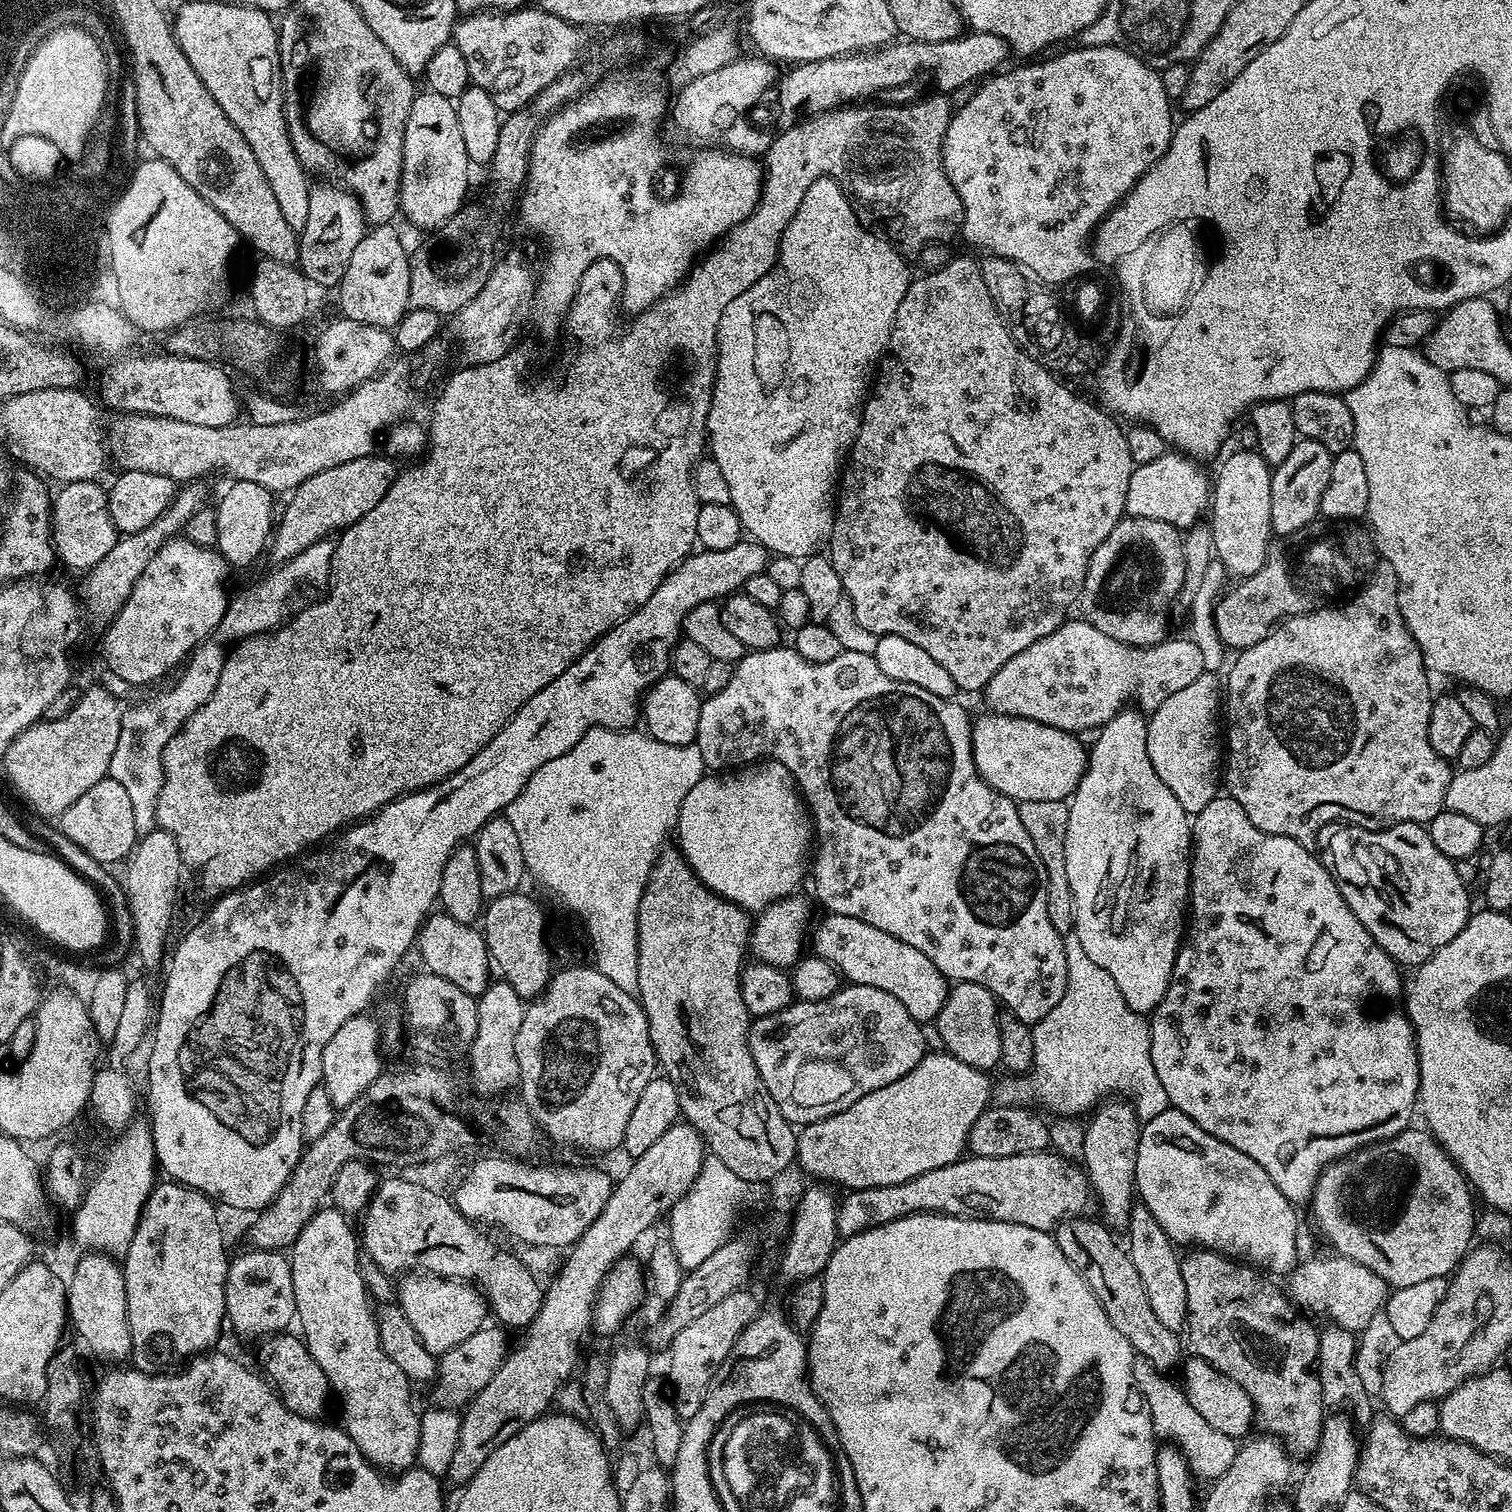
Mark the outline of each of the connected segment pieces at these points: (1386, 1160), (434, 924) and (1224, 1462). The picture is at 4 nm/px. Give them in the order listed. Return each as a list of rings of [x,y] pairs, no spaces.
[[[1410,1126],[1405,1132],[1400,1132],[1389,1140],[1379,1140],[1376,1144],[1367,1144],[1365,1148],[1359,1148],[1357,1152],[1351,1152],[1349,1156],[1342,1157],[1332,1164],[1327,1164],[1316,1179],[1316,1189],[1312,1191],[1310,1209],[1312,1208],[1312,1220],[1320,1227],[1324,1240],[1329,1244],[1331,1251],[1338,1256],[1345,1256],[1358,1266],[1366,1266],[1366,1270],[1374,1270],[1378,1278],[1387,1282],[1389,1289],[1395,1290],[1402,1286],[1414,1286],[1417,1282],[1423,1282],[1425,1278],[1448,1278],[1456,1271],[1465,1254],[1473,1247],[1472,1236],[1477,1235],[1476,1218],[1478,1215],[1477,1201],[1474,1199],[1473,1189],[1467,1178],[1461,1172],[1460,1167],[1442,1150],[1431,1132],[1423,1127]]]
[[[446,914],[436,915],[429,915],[416,937],[415,947],[420,948],[423,967],[436,976],[446,978],[446,982],[454,982],[458,990],[478,998],[488,989],[494,976],[494,965],[488,955],[488,943],[484,940],[483,931],[471,924],[462,924]]]
[[[1168,1378],[1158,1379],[1162,1380],[1139,1381],[1140,1393],[1144,1395],[1150,1410],[1153,1430],[1161,1441],[1180,1449],[1191,1475],[1197,1481],[1200,1479],[1215,1482],[1222,1474],[1226,1474],[1226,1470],[1230,1470],[1236,1457],[1237,1441],[1222,1434],[1222,1430],[1214,1430],[1214,1426],[1210,1426],[1210,1422],[1206,1422],[1206,1418],[1202,1418],[1202,1414],[1194,1410],[1194,1406],[1190,1406],[1179,1383],[1171,1384],[1166,1380]]]

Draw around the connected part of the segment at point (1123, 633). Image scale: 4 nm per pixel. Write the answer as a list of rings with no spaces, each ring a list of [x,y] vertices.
[[[1125,515],[1124,519],[1118,522],[1118,526],[1114,526],[1114,530],[1110,530],[1106,542],[1102,542],[1102,546],[1098,546],[1098,550],[1094,550],[1094,554],[1090,558],[1090,566],[1086,570],[1086,578],[1084,579],[1084,591],[1080,593],[1078,601],[1079,607],[1084,607],[1083,619],[1090,621],[1094,626],[1098,626],[1098,630],[1102,630],[1102,634],[1110,634],[1110,638],[1123,644],[1131,644],[1133,648],[1147,648],[1149,644],[1160,643],[1169,635],[1168,616],[1170,617],[1172,603],[1176,601],[1176,595],[1184,581],[1183,545],[1181,529],[1174,527],[1170,522],[1158,522],[1154,518],[1134,518]]]

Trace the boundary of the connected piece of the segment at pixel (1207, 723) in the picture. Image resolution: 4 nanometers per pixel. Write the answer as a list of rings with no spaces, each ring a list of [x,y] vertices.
[[[1205,670],[1190,686],[1166,698],[1147,717],[1146,750],[1158,778],[1178,798],[1182,810],[1195,814],[1218,795],[1222,784],[1222,680]]]

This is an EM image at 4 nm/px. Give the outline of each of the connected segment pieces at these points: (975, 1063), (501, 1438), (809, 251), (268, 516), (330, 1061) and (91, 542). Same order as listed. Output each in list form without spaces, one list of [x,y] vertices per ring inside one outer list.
[[[953,983],[948,990],[948,997],[937,1014],[934,1027],[940,1035],[943,1051],[958,1058],[966,1066],[981,1070],[992,1070],[1000,1064],[1002,1038],[998,1038],[998,1001],[986,986],[981,984]]]
[[[677,1122],[670,1130],[666,1130],[666,1134],[662,1134],[662,1138],[658,1138],[658,1142],[654,1142],[654,1146],[650,1146],[650,1150],[646,1150],[646,1154],[635,1157],[631,1161],[632,1165],[629,1166],[628,1173],[621,1180],[615,1181],[610,1198],[606,1202],[606,1210],[602,1210],[602,1214],[594,1218],[590,1230],[586,1230],[586,1234],[582,1234],[582,1238],[571,1245],[567,1253],[569,1256],[565,1258],[560,1273],[546,1284],[544,1304],[538,1310],[534,1322],[529,1324],[523,1333],[524,1341],[517,1348],[515,1345],[509,1351],[502,1366],[494,1374],[494,1378],[490,1378],[490,1382],[486,1382],[484,1389],[469,1400],[463,1409],[458,1446],[454,1450],[454,1459],[448,1467],[449,1481],[453,1480],[457,1486],[469,1484],[474,1474],[482,1470],[482,1462],[486,1462],[486,1458],[490,1458],[490,1454],[494,1454],[494,1450],[498,1450],[502,1442],[510,1442],[510,1438],[514,1438],[522,1429],[530,1426],[530,1422],[545,1415],[551,1409],[548,1408],[551,1404],[553,1407],[554,1401],[560,1395],[560,1389],[573,1379],[575,1372],[572,1371],[580,1360],[580,1348],[576,1344],[582,1343],[588,1328],[590,1332],[593,1327],[592,1313],[596,1311],[600,1287],[604,1285],[608,1271],[617,1260],[627,1257],[635,1249],[638,1234],[642,1234],[646,1226],[657,1223],[688,1193],[690,1186],[698,1178],[705,1159],[706,1145],[703,1136],[691,1124]]]
[[[820,176],[805,187],[802,202],[780,239],[776,264],[769,272],[762,274],[762,278],[758,278],[754,286],[742,290],[742,294],[738,294],[738,298],[734,298],[734,302],[730,302],[726,310],[722,310],[722,322],[718,322],[716,381],[710,402],[706,444],[710,449],[711,459],[716,460],[723,477],[726,478],[730,488],[731,507],[740,520],[741,529],[757,544],[768,549],[769,553],[789,556],[803,562],[808,557],[817,555],[832,538],[842,465],[856,440],[864,402],[870,392],[870,381],[882,357],[887,353],[894,326],[894,314],[898,314],[898,306],[902,306],[902,298],[906,298],[910,283],[908,264],[903,259],[907,260],[891,239],[877,234],[856,215],[856,209],[848,193],[840,187],[839,179]]]
[[[231,481],[227,485],[220,505],[215,505],[217,518],[217,540],[215,547],[233,569],[244,568],[252,564],[269,547],[270,537],[274,531],[274,514],[272,516],[273,493],[266,491],[258,482]]]
[[[361,1014],[342,1022],[340,1029],[334,1033],[334,1038],[326,1042],[326,1050],[322,1050],[320,1078],[326,1094],[330,1094],[330,1102],[334,1102],[336,1109],[350,1106],[379,1078],[382,1071],[380,1048],[382,1049],[381,1025],[376,1025],[368,1014]]]
[[[95,480],[60,484],[52,496],[52,545],[57,561],[68,568],[87,570],[102,562],[114,550],[118,533],[110,518],[108,494],[103,483]]]

